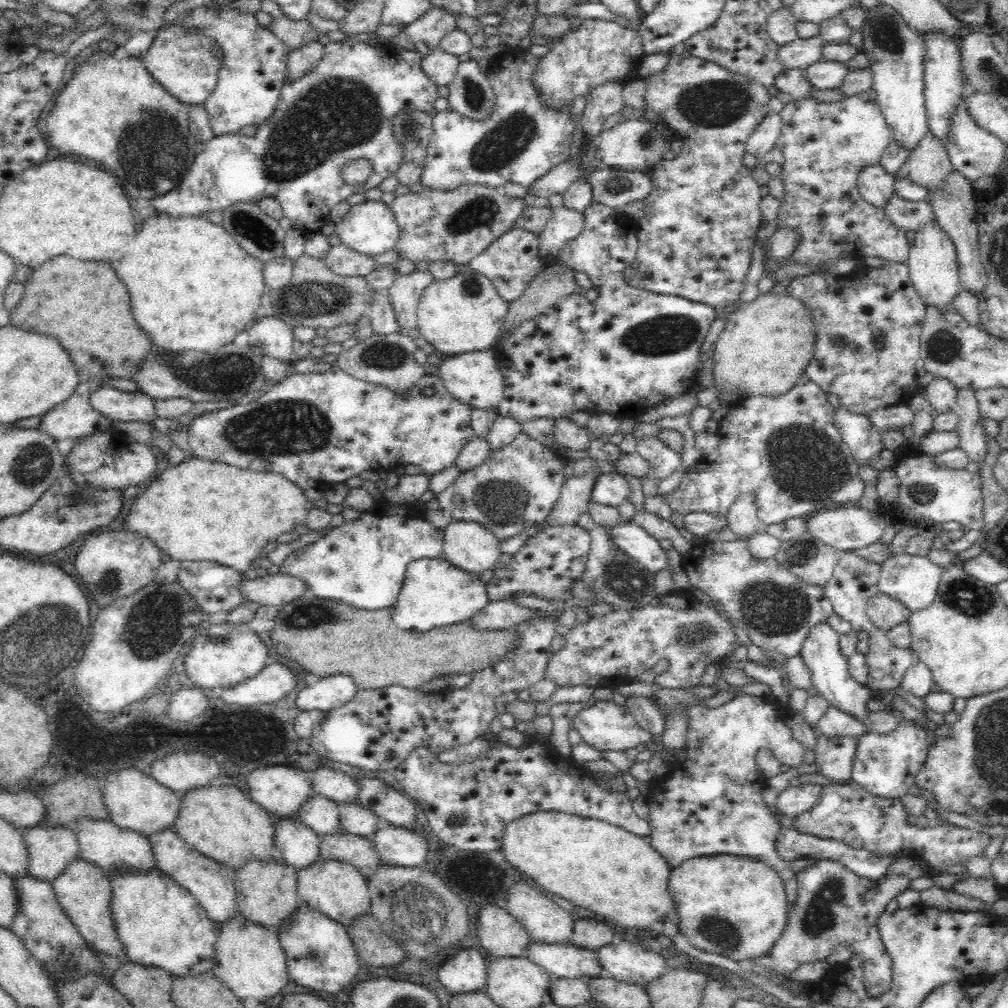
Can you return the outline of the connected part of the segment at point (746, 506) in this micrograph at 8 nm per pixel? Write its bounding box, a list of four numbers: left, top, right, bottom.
[727,496,762,541]

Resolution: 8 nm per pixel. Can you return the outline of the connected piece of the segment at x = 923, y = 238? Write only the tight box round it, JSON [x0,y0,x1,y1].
[908,225,962,309]

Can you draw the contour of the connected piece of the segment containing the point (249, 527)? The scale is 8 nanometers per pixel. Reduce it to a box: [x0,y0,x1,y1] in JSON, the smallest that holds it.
[126,457,313,572]

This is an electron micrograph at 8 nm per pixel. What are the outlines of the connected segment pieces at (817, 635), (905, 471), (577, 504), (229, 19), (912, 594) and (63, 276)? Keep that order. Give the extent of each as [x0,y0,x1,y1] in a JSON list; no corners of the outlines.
[[799,621,874,722],[875,445,984,531],[544,473,598,527],[179,6,290,137],[877,553,945,613],[9,256,153,381]]

